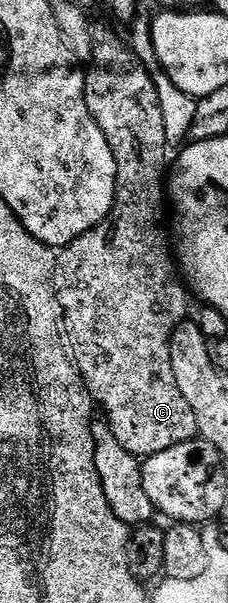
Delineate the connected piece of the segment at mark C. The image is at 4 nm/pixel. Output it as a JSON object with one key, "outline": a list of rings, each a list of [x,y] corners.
{"outline":[[[97,26],[94,31],[94,53],[90,60],[90,66],[84,77],[84,100],[90,109],[90,117],[94,117],[98,129],[102,129],[102,133],[114,153],[116,203],[108,214],[108,218],[103,219],[94,229],[90,229],[59,252],[56,260],[54,290],[62,312],[62,323],[66,328],[66,343],[70,348],[72,362],[80,370],[80,375],[88,387],[88,393],[92,396],[95,406],[99,410],[100,407],[104,410],[105,416],[103,415],[103,418],[106,420],[108,428],[114,433],[114,437],[118,437],[118,442],[122,445],[122,449],[126,449],[126,453],[137,457],[147,457],[162,453],[174,445],[182,445],[186,441],[197,438],[198,435],[198,421],[194,417],[194,409],[190,409],[186,397],[182,397],[182,389],[178,389],[178,381],[174,381],[174,365],[170,365],[172,335],[179,329],[180,324],[189,318],[188,295],[190,299],[189,288],[186,286],[185,280],[178,270],[177,260],[174,258],[174,247],[170,242],[169,232],[168,235],[164,232],[164,199],[166,203],[166,176],[170,171],[170,155],[168,159],[170,144],[166,141],[166,128],[162,126],[162,109],[152,74],[142,65],[136,52],[125,40],[123,43],[108,27]]]}

